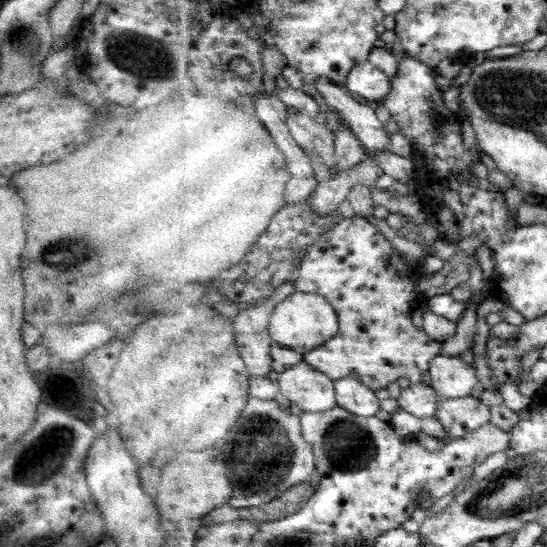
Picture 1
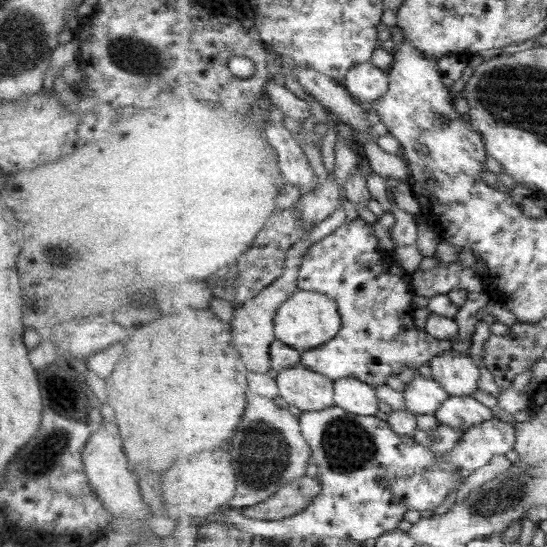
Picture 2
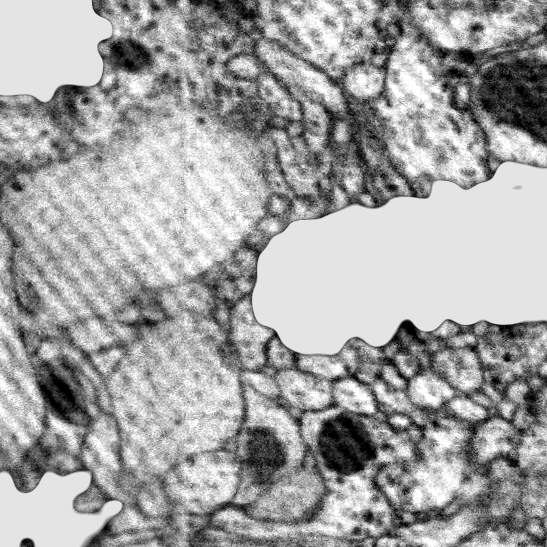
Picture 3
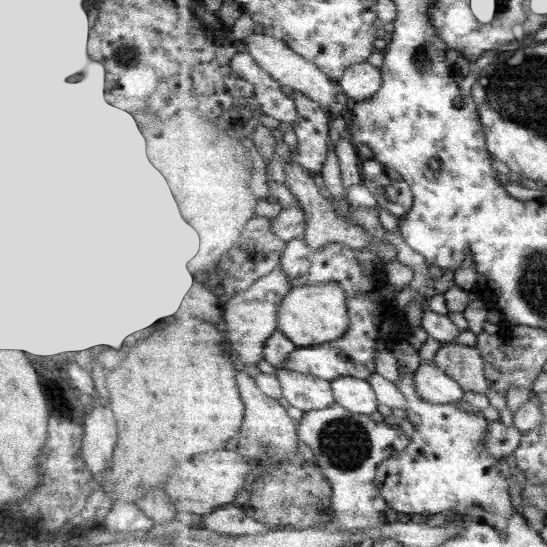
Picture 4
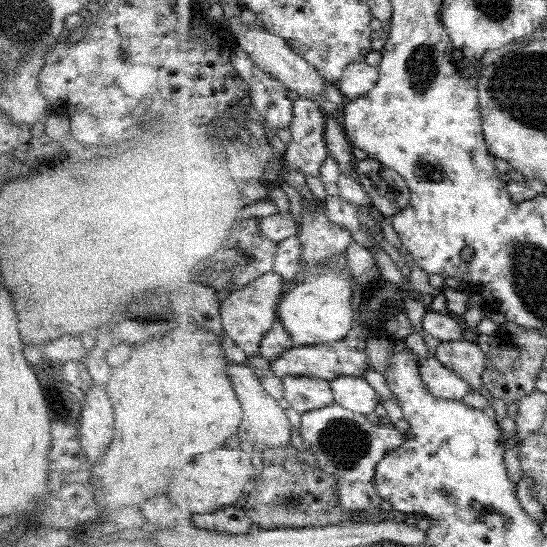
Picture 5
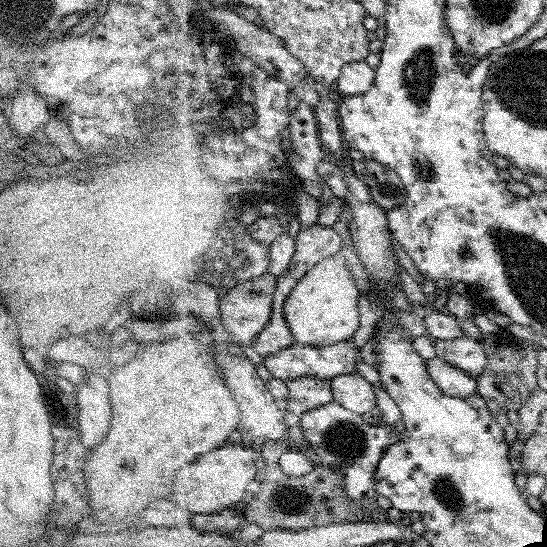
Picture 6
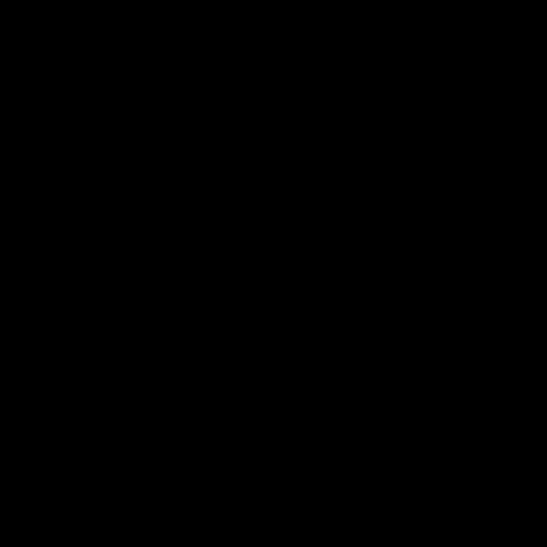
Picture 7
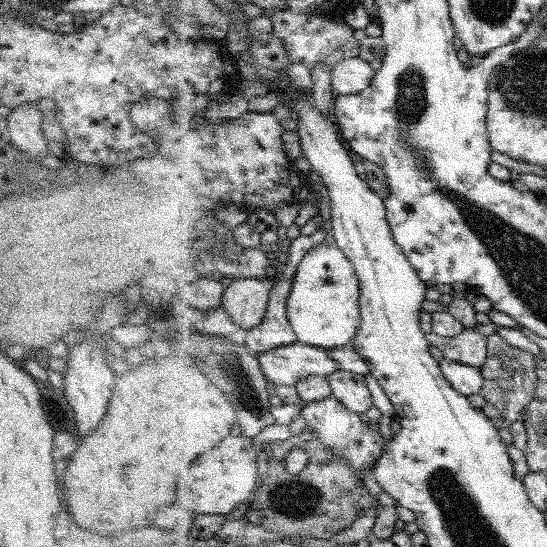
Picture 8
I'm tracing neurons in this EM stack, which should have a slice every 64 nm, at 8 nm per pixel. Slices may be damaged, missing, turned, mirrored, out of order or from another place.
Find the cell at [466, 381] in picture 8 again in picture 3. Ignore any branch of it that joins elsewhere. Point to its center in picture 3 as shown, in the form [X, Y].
[428, 390]

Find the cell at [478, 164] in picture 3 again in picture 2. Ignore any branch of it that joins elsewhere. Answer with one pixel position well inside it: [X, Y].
[539, 267]

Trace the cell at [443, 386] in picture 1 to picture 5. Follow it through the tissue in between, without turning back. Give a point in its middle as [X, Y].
[467, 358]

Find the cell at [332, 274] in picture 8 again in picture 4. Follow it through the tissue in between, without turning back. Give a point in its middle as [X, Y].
[315, 315]

